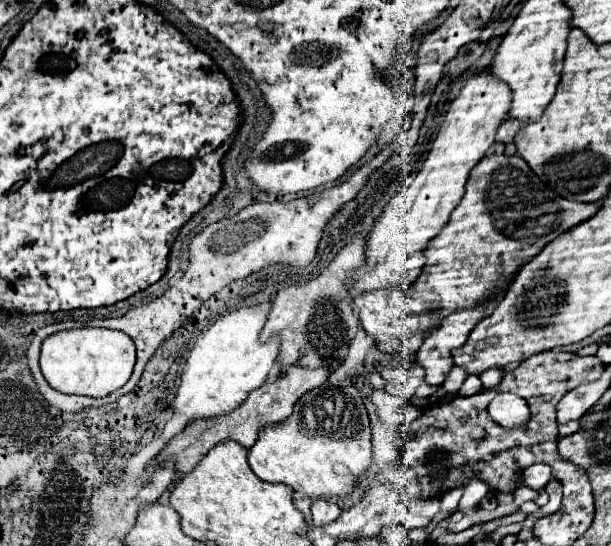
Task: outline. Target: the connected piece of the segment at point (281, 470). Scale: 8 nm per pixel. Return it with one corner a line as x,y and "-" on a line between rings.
321,385
305,393
293,407
287,421
277,425
267,425
257,443
249,449
249,467
253,473
269,483
289,485
297,493
305,493
309,499
333,499
347,497
353,493
359,477
371,465
371,429
367,409
359,391
351,385

